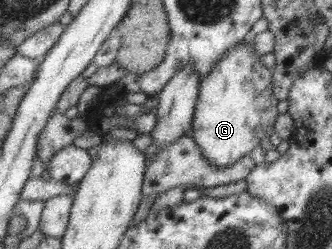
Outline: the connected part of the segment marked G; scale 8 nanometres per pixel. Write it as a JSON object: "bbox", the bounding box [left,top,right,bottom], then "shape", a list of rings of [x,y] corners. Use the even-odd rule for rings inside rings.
{"bbox":[190,41,277,169],"shape":[[[245,41],[225,53],[214,69],[204,79],[200,79],[198,97],[192,114],[190,137],[200,150],[201,156],[214,167],[226,169],[241,157],[249,154],[261,139],[268,138],[273,132],[277,99],[272,93],[271,70],[260,63],[260,55],[256,55]]]}

